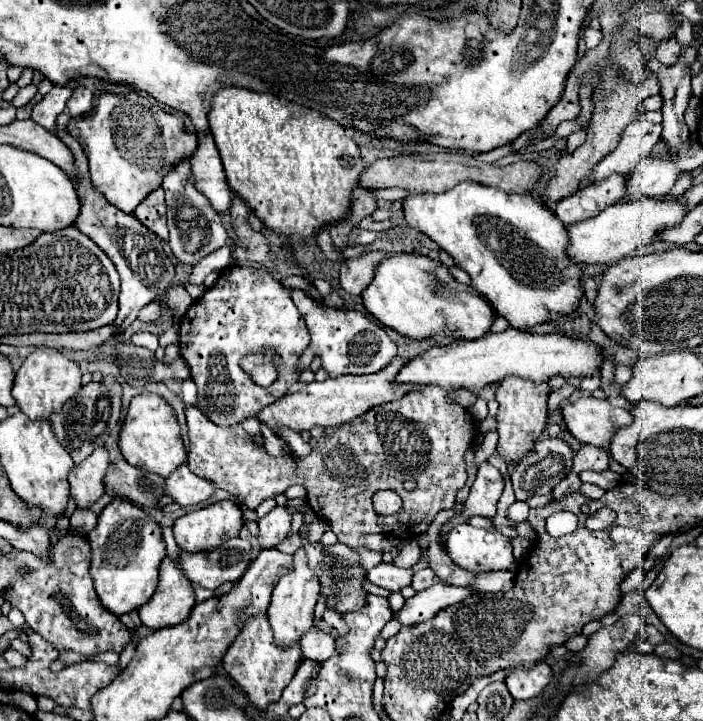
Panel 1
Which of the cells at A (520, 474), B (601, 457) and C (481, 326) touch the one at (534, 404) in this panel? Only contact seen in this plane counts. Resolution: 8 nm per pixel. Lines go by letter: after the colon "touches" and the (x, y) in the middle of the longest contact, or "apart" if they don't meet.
A: touches (530, 451)
B: apart
C: apart

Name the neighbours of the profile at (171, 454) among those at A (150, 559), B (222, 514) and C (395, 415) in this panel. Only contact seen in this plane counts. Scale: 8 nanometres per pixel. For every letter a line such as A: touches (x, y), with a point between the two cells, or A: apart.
A: apart
B: apart
C: touches (186, 454)

